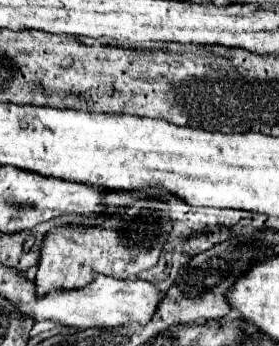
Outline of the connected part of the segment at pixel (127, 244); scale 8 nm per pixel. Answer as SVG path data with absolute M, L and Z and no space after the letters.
M139 199L135 201L133 207L121 209L117 215L111 215L101 227L95 229L83 229L83 227L61 227L55 233L47 235L41 247L41 257L39 257L39 269L35 277L35 291L39 297L61 289L61 291L71 291L71 289L83 289L95 275L109 275L115 279L133 279L137 273L151 269L157 265L157 259L161 255L161 245L167 241L171 231L171 219L169 219L169 207L165 201L159 199Z

